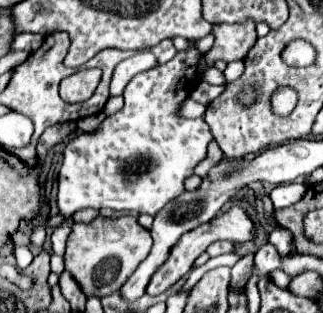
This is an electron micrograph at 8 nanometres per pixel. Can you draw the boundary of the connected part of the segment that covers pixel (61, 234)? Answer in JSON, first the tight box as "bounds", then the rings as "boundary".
{"bounds":[52,223,72,255],"boundary":[[[62,223],[54,233],[52,233],[52,247],[54,247],[54,253],[56,255],[64,255],[64,249],[66,249],[66,239],[72,231],[72,225],[70,223]]]}

